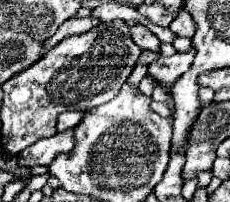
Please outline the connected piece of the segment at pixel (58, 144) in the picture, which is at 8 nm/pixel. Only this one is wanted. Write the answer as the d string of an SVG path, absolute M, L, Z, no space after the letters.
M70 130L66 132L58 132L50 138L42 138L40 142L34 142L32 146L24 148L20 154L18 154L18 164L20 166L26 166L26 168L32 168L32 166L50 166L50 162L66 152L66 150L72 150L72 142L74 138L70 138Z

